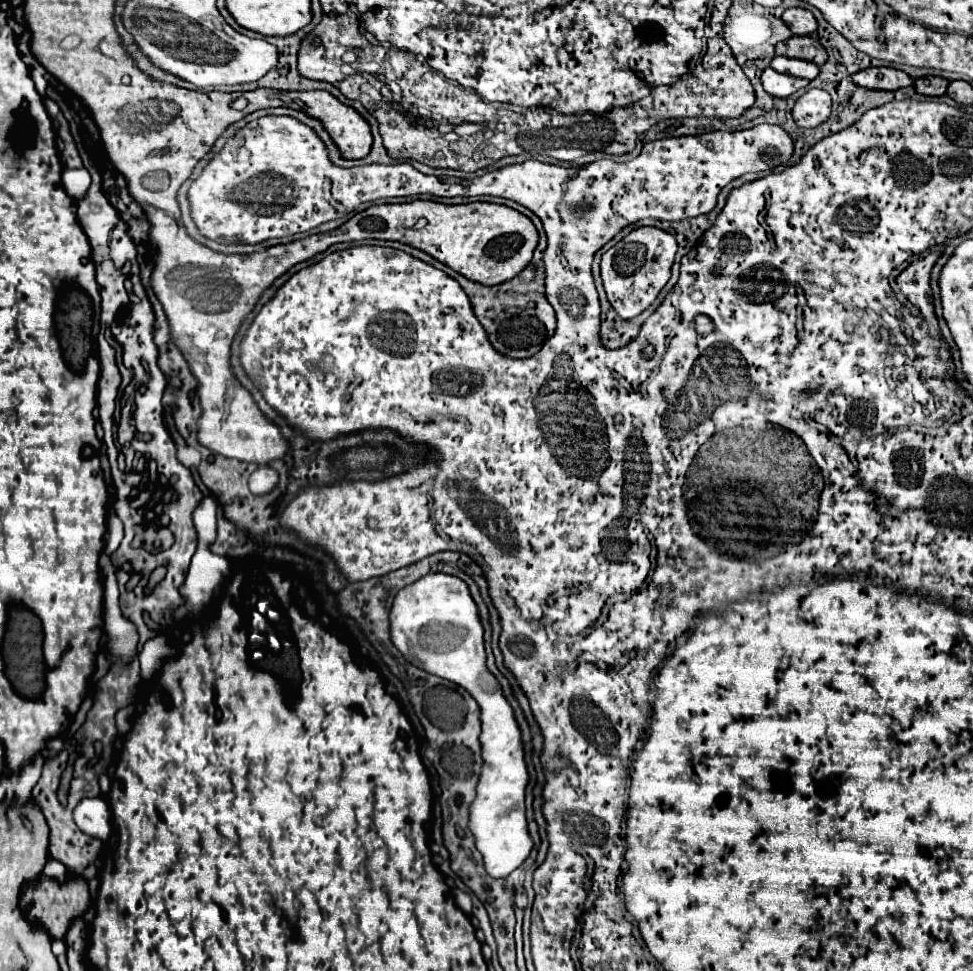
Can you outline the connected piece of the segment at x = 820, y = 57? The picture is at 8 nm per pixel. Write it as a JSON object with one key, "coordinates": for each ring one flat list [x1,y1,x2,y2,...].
{"coordinates":[[792,37,788,41,782,41,776,45,776,55,806,59,806,61,816,63,818,67,822,67,828,59,826,49,812,37]]}

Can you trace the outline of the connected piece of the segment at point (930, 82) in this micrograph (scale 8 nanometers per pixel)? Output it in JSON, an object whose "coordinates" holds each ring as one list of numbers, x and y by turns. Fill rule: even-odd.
{"coordinates":[[928,75,928,77,920,77,914,81,914,87,918,93,922,95,944,95,946,89,948,89,948,79,942,79,942,77,934,77,934,75]]}

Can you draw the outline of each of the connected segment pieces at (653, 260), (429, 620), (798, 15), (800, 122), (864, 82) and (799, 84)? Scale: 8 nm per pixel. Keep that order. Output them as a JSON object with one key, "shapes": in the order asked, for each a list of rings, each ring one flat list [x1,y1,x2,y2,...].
{"shapes":[[[638,227,630,231,622,241,610,247,602,255,602,281,610,305,622,319,640,315,658,297,662,287,670,279,670,267,676,255,676,239,656,227]],[[430,573,416,583,404,587,398,591,394,599,394,607,390,613,390,625,392,625,392,643,400,649,400,653,414,663,416,667,422,667,442,679,454,681,478,701,482,709,482,757,484,767,478,781,478,795,470,807,470,829,476,837,476,847,484,857,484,867,488,875,492,877,508,877,514,869,518,869,530,855,534,841,528,831,526,821,526,785,530,781,528,767,524,761,524,743,522,743,522,731,516,723,514,709,510,707,508,699,504,697,498,679,488,671,486,667,486,649,484,649,484,627,478,615,478,607,470,595,468,585,458,579,456,575,446,573]],[[786,9,782,15,784,23,790,27,790,31,794,35,810,35,816,31,818,23,814,19,814,15,808,9]],[[810,89,796,101,792,115,798,127,808,129,824,123,830,117,830,111,832,111,830,95,824,89]],[[868,67,866,71,858,71,852,75,852,81,866,89,886,89,896,91,900,87,912,85,912,79,894,67]],[[766,67,764,73,762,73,762,85,774,97,790,97,792,93,804,89,808,85,808,81,778,73,772,67]]]}

